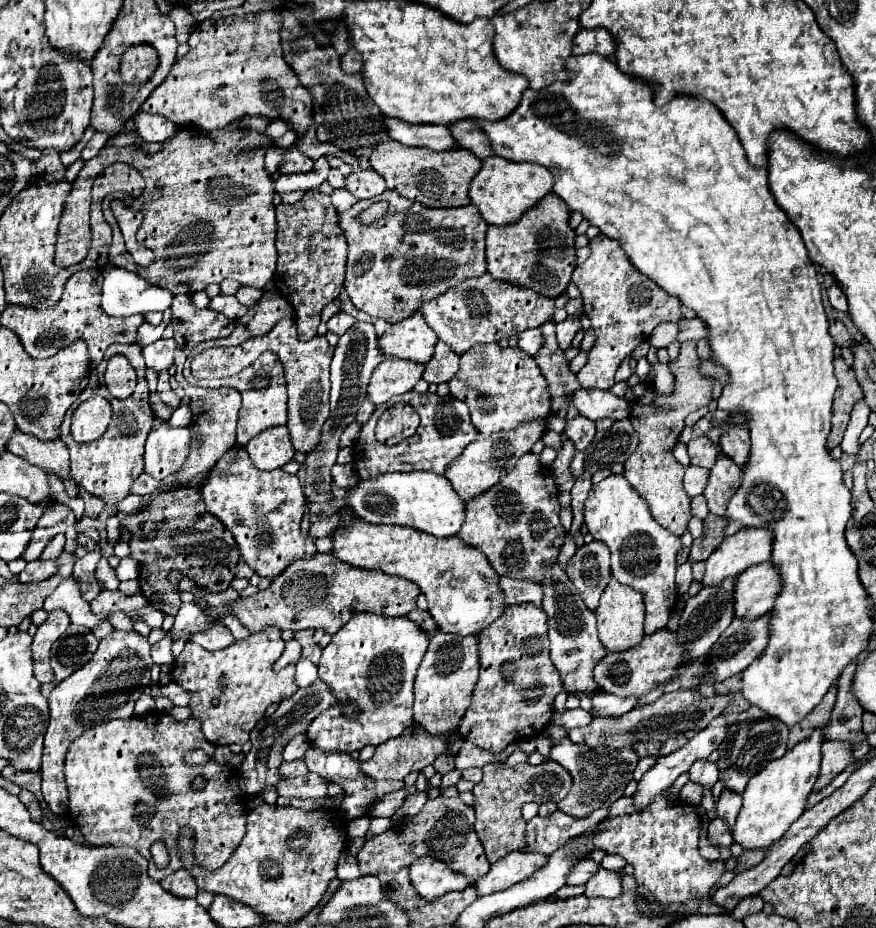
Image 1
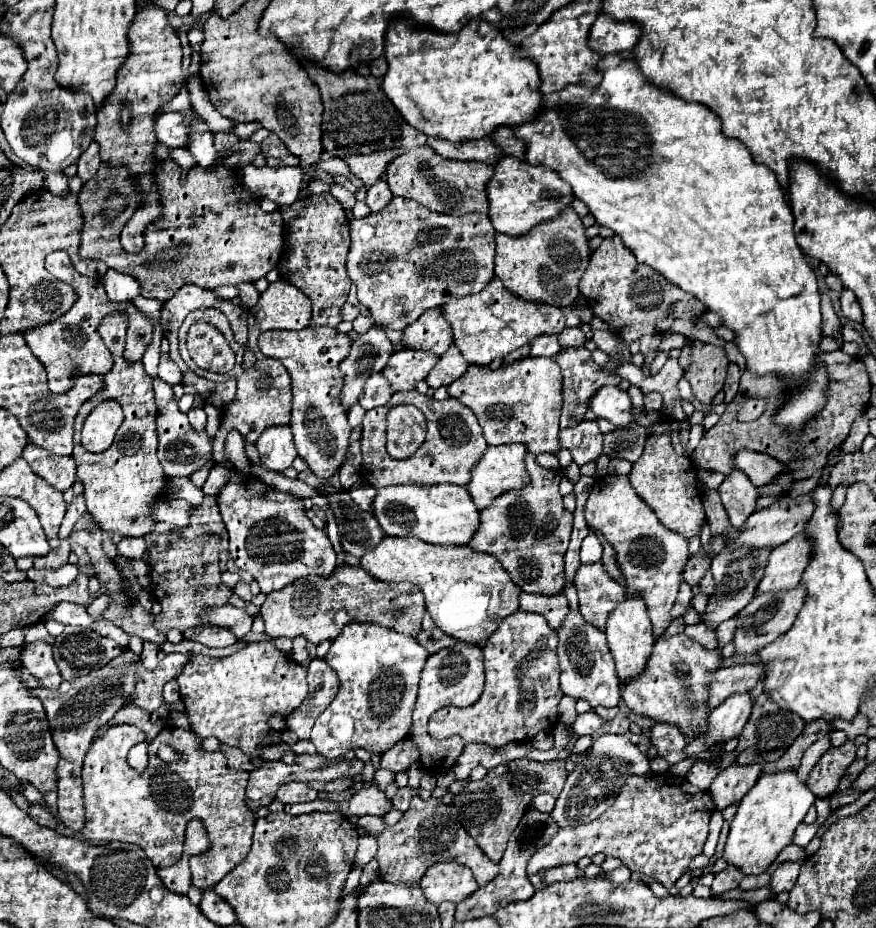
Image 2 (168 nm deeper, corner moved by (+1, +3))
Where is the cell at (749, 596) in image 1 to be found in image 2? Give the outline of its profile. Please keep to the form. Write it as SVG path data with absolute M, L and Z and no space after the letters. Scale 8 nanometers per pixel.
M804 535L792 537L788 543L782 543L768 557L764 567L764 577L756 587L756 595L780 593L794 589L802 577L802 569L810 557L810 543Z

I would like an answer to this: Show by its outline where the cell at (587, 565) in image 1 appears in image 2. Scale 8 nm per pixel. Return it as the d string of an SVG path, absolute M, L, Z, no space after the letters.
M602 561L582 563L574 575L574 587L580 597L582 617L598 629L604 629L610 609L626 595L626 589L606 573Z

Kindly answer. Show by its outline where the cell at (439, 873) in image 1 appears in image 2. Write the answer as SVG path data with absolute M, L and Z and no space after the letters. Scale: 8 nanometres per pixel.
M434 863L420 879L420 889L430 903L440 905L444 901L458 903L466 899L470 893L474 893L474 889L478 889L478 883L466 865Z

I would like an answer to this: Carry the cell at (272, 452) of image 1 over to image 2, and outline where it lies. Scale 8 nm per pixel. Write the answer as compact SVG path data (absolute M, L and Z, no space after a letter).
M288 425L268 427L256 441L260 461L270 471L282 473L288 469L296 457L296 447L292 439L292 431Z

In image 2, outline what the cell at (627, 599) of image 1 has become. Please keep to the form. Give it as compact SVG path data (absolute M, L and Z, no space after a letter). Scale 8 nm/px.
M624 597L616 609L608 615L608 621L606 621L606 637L608 637L608 647L610 647L610 653L616 661L616 671L618 671L618 677L620 681L628 681L630 675L638 675L640 669L644 669L644 663L646 663L646 657L650 655L650 649L652 649L652 643L654 643L654 635L652 635L652 623L648 619L648 613L646 613L646 603L642 601L642 597Z

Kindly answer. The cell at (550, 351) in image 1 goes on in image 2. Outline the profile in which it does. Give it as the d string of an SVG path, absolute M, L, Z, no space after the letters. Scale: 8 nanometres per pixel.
M562 347L558 355L554 355L554 361L562 369L562 415L560 415L560 427L576 425L584 419L586 413L586 399L590 399L602 385L618 385L622 381L620 375L606 375L600 371L600 367L592 361L592 353L584 347Z

